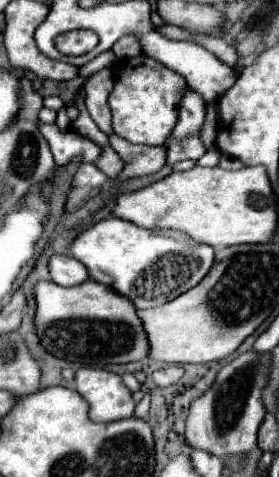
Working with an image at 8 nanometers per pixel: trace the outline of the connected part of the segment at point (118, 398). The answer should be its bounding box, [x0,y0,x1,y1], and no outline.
[76,367,134,421]

